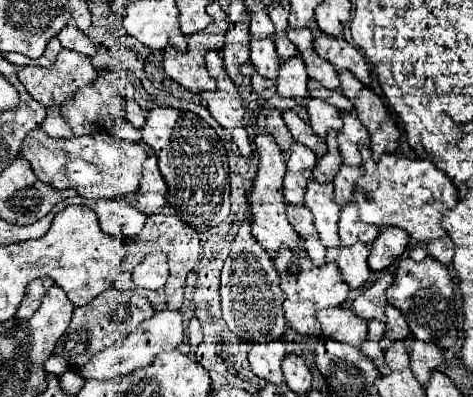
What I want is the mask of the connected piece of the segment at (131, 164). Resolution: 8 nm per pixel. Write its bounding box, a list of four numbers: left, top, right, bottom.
[21,128,149,198]

